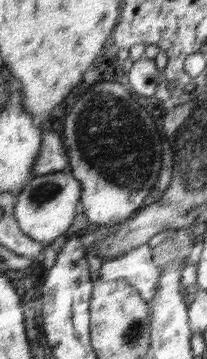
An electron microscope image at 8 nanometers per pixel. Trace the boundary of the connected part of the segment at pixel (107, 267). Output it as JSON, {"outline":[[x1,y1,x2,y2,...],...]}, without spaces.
{"outline":[[143,244,119,257,109,257,102,261,99,268,99,280,127,279,135,286,140,295,147,300,153,299,157,291,157,279,163,269,153,264,152,248]]}

